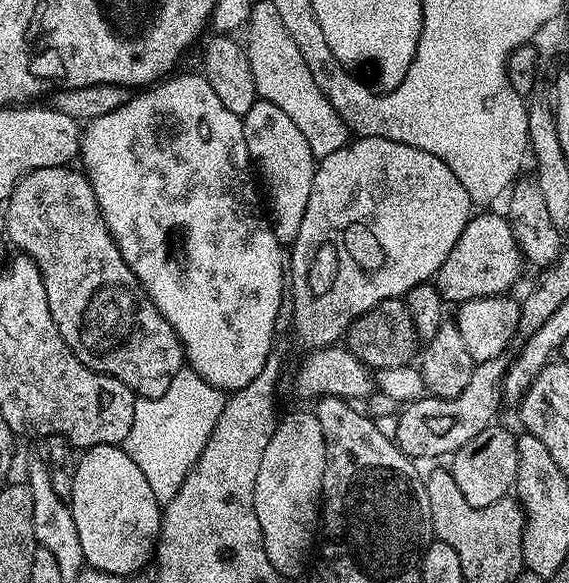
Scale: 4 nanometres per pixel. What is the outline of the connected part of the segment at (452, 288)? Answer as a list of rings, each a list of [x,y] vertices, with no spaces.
[[[474,214],[459,241],[455,241],[455,249],[451,249],[447,261],[443,261],[437,270],[435,286],[446,304],[460,305],[475,298],[504,296],[513,291],[511,289],[521,275],[523,260],[512,222],[504,214],[501,215]]]

